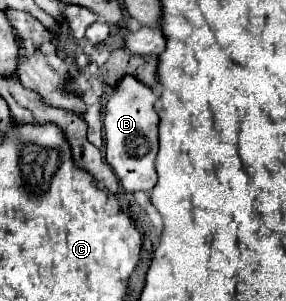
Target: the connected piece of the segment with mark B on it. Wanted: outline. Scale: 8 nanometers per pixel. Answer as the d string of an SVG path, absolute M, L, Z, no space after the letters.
M132 76L122 78L116 86L116 94L106 98L104 112L106 162L112 166L124 192L152 190L156 186L154 160L158 154L158 114L154 112L154 102L156 94Z

